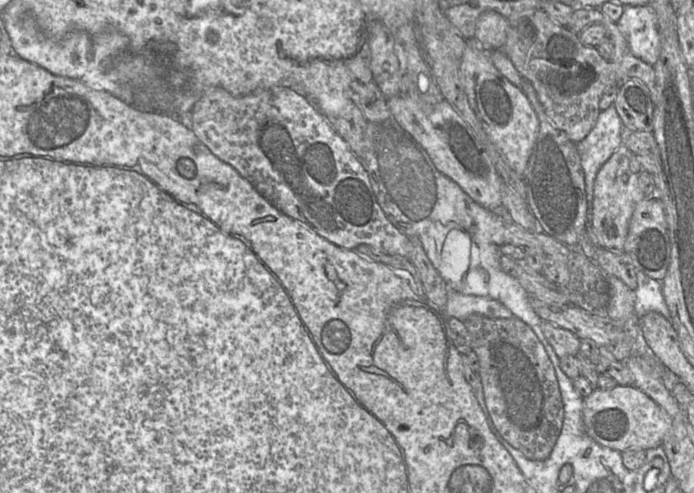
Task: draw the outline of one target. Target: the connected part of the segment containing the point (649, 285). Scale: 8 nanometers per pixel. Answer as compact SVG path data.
M638 270L635 293L635 313L640 319L649 312L658 312L667 320L672 321L671 313L664 299L662 281L653 279Z

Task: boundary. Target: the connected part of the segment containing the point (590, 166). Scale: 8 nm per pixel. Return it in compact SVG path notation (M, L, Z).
M612 104L599 113L596 124L589 134L577 144L581 165L585 175L587 200L587 227L592 227L594 182L599 169L623 144L623 124Z

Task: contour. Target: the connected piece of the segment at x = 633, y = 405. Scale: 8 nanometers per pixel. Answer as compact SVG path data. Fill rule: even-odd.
M619 384L612 389L596 388L588 397L584 398L583 420L592 439L602 446L621 453L627 449L648 450L662 445L672 425L672 420L666 411L645 392L634 385Z

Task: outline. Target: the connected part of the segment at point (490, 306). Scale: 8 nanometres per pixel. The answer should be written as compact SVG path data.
M449 290L445 314L449 318L467 319L472 314L489 318L513 318L513 313L501 302L484 296L462 294Z

